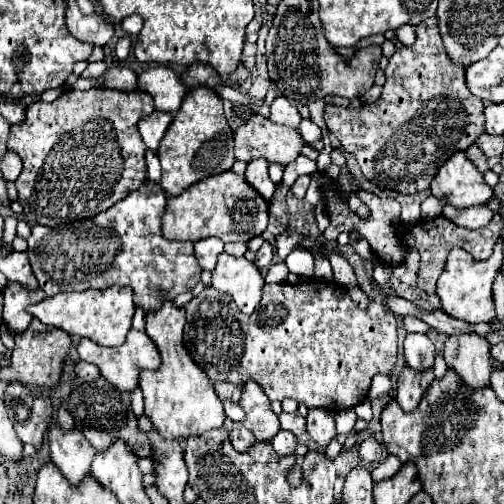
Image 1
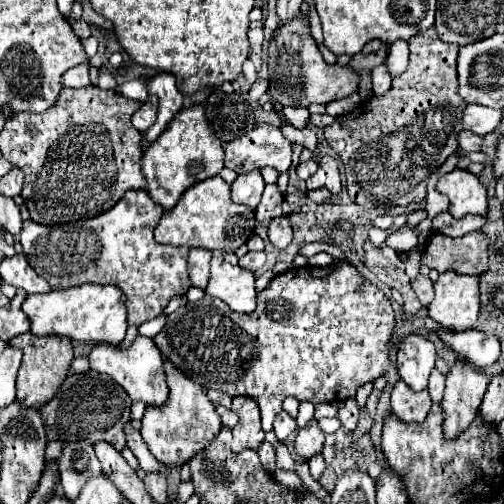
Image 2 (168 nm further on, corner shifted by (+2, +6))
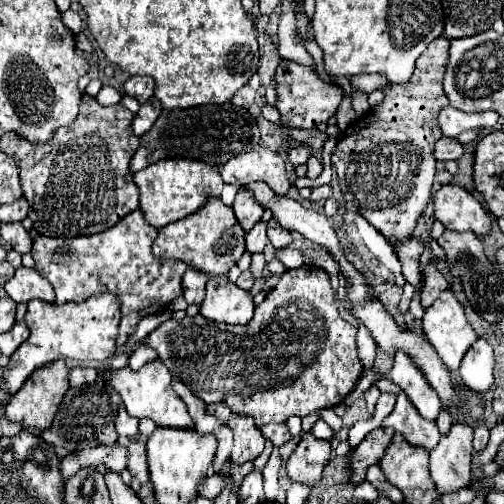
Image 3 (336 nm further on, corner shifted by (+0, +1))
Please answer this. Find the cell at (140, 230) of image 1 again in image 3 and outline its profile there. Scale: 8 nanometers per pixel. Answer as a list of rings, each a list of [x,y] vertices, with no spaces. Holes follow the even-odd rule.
[[[137,209],[131,215],[123,217],[115,227],[111,227],[111,231],[103,231],[103,235],[83,235],[79,239],[51,239],[37,235],[31,255],[35,259],[37,273],[51,283],[57,305],[87,301],[95,293],[117,295],[121,321],[116,346],[121,349],[141,317],[163,311],[175,297],[183,293],[181,277],[187,265],[171,263],[167,259],[155,259],[155,255],[151,253],[151,243],[155,241],[155,237],[157,229],[145,223],[143,213]]]

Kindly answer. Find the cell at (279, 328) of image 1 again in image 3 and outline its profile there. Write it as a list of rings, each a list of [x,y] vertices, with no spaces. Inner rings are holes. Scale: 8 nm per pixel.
[[[303,265],[299,269],[287,269],[277,287],[255,309],[253,335],[241,325],[211,323],[209,319],[195,315],[181,321],[169,319],[161,323],[143,339],[143,343],[159,351],[159,359],[167,363],[171,375],[187,385],[199,399],[205,403],[223,401],[233,413],[249,415],[255,419],[255,425],[261,427],[263,423],[285,423],[291,415],[305,417],[315,409],[337,407],[351,393],[363,373],[363,365],[357,357],[355,335],[357,329],[339,317],[325,269]]]

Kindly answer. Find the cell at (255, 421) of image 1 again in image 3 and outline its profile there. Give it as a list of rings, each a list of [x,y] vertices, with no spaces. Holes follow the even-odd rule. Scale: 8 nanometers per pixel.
[[[231,415],[231,419],[225,425],[235,435],[235,445],[233,445],[231,461],[235,465],[243,465],[247,461],[255,461],[261,455],[261,451],[263,451],[265,439],[263,439],[263,435],[259,435],[259,429],[251,421],[251,417]]]

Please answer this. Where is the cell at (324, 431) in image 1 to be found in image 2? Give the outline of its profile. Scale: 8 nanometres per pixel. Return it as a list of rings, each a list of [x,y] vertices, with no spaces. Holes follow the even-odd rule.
[[[311,418],[309,424],[299,430],[299,434],[297,434],[297,438],[295,438],[295,448],[297,448],[297,452],[301,454],[301,458],[309,460],[311,456],[315,456],[317,452],[323,450],[323,442],[325,442],[325,434],[323,434],[323,430],[319,428],[317,420]]]

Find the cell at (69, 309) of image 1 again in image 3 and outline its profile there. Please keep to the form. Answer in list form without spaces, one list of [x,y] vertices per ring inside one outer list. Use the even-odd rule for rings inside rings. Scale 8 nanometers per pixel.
[[[93,295],[83,303],[65,303],[65,305],[43,303],[39,299],[33,299],[27,305],[25,315],[25,325],[29,327],[31,335],[9,359],[9,365],[3,373],[7,391],[17,393],[35,369],[45,367],[57,359],[75,359],[79,363],[111,359],[115,355],[115,337],[119,319],[121,311],[115,295]]]

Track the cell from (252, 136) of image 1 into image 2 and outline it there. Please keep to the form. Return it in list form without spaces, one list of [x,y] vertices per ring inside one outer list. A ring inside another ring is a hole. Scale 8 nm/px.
[[[259,122],[251,132],[225,146],[225,166],[239,174],[263,166],[273,166],[279,172],[285,172],[291,166],[291,154],[291,142],[281,130]]]

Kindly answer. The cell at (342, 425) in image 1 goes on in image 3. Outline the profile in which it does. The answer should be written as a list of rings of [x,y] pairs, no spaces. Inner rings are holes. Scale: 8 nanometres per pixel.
[[[317,421],[315,425],[313,425],[313,429],[311,429],[311,435],[315,435],[315,437],[319,437],[319,439],[331,439],[333,437],[333,431],[331,431],[331,427],[325,423],[325,421]]]

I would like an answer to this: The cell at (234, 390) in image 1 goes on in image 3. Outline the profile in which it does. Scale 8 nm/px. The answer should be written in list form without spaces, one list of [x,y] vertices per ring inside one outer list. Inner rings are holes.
[[[211,403],[211,405],[207,405],[207,413],[215,415],[221,421],[227,421],[231,415],[231,409],[225,403]]]

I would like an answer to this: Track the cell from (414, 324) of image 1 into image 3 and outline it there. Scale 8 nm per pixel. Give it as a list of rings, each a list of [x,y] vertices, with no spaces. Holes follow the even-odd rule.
[[[479,339],[463,357],[459,375],[467,387],[485,393],[493,385],[493,365],[493,347],[485,339]]]

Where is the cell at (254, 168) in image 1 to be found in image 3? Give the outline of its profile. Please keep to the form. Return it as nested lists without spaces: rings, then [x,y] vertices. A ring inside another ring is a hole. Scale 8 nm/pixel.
[[[241,187],[235,197],[235,203],[233,203],[233,213],[235,213],[239,225],[243,227],[243,231],[249,233],[263,217],[263,207],[259,207],[255,203],[255,199],[251,199],[251,195],[247,195],[247,191],[243,191],[243,187]]]

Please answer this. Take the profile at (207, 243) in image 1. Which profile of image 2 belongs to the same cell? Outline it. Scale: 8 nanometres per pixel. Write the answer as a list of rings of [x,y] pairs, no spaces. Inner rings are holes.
[[[195,246],[189,250],[189,276],[191,276],[191,284],[205,288],[207,286],[207,278],[209,278],[209,262],[211,262],[211,250]]]

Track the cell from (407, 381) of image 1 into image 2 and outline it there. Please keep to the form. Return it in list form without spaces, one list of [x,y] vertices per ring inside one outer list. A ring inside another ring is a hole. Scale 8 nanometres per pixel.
[[[399,380],[391,392],[391,410],[405,422],[423,422],[431,408],[429,390],[415,392]]]

